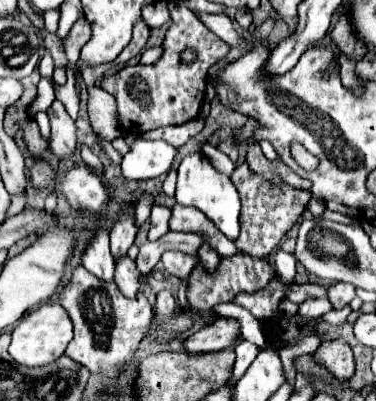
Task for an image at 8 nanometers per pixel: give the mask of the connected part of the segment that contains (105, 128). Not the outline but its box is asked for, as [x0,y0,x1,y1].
[80,64,122,140]

